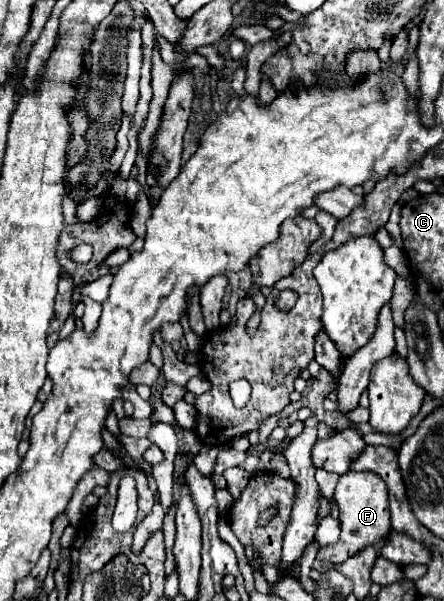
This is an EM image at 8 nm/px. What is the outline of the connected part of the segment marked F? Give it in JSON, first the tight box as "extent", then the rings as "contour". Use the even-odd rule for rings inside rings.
{"extent":[314,472,392,570],"contour":[[[346,472],[340,476],[338,486],[336,486],[336,504],[340,510],[340,526],[342,526],[342,534],[340,540],[332,546],[320,548],[318,556],[314,560],[314,568],[318,570],[320,564],[332,562],[332,564],[340,564],[344,562],[350,554],[356,554],[358,550],[366,548],[366,546],[374,546],[384,542],[384,538],[388,536],[388,532],[392,530],[390,526],[390,506],[388,506],[388,490],[384,480],[374,474],[374,472]]]}

